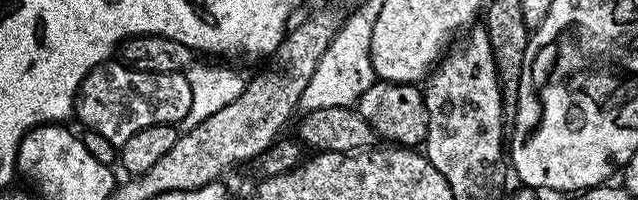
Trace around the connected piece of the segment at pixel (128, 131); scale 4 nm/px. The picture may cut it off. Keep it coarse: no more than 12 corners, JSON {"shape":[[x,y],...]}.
{"shape":[[108,60],[85,76],[73,114],[120,148],[182,123],[186,73]]}

